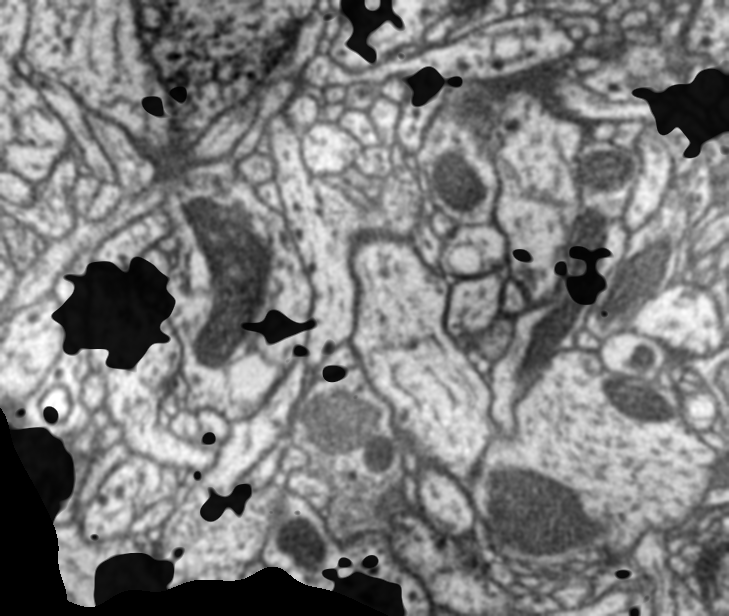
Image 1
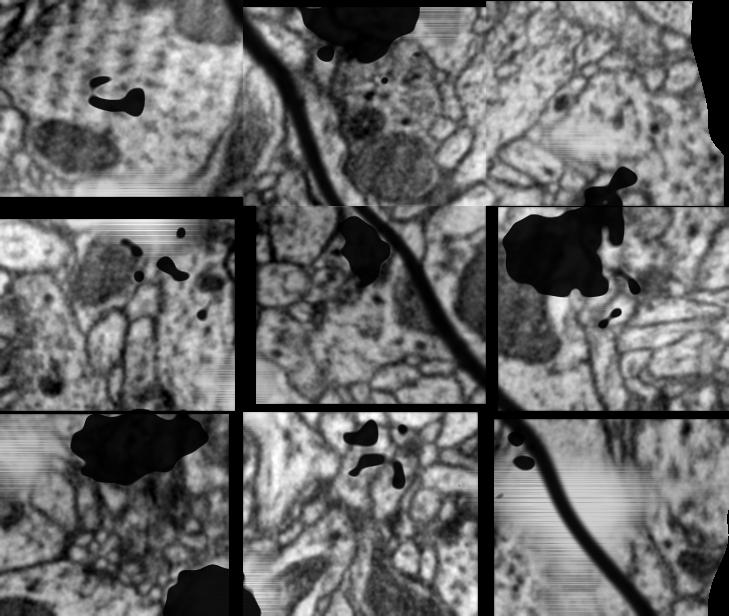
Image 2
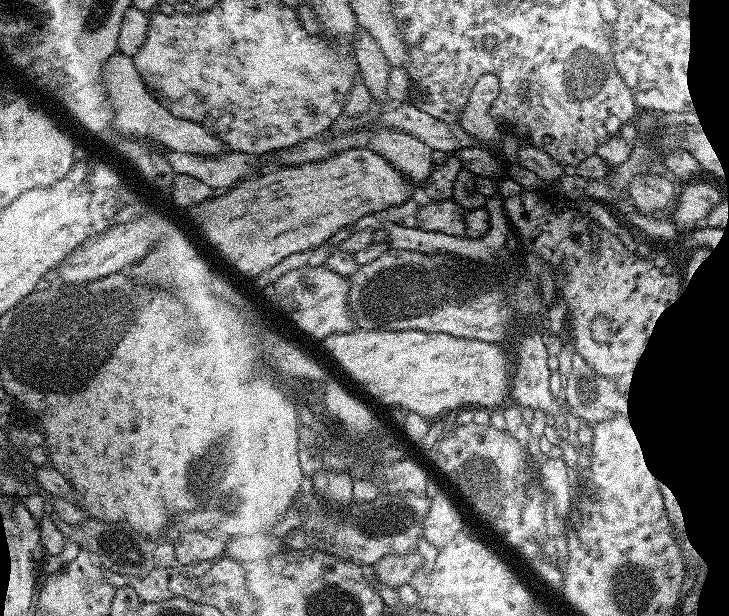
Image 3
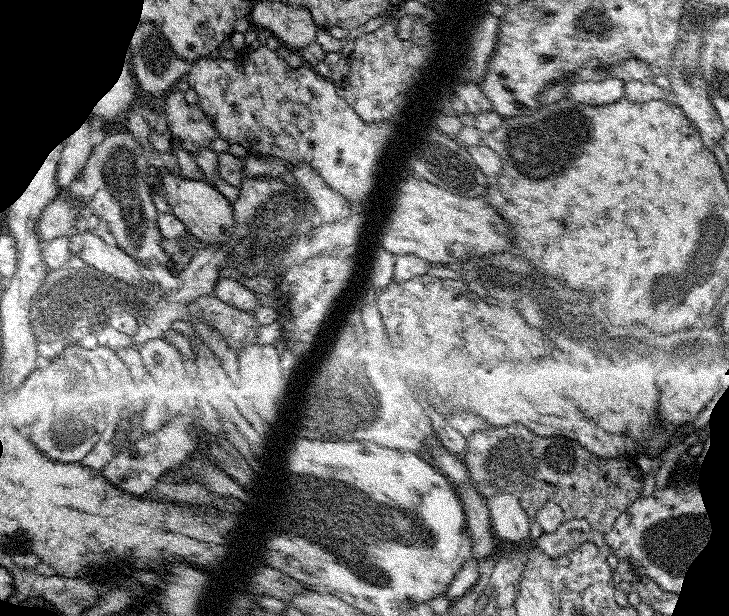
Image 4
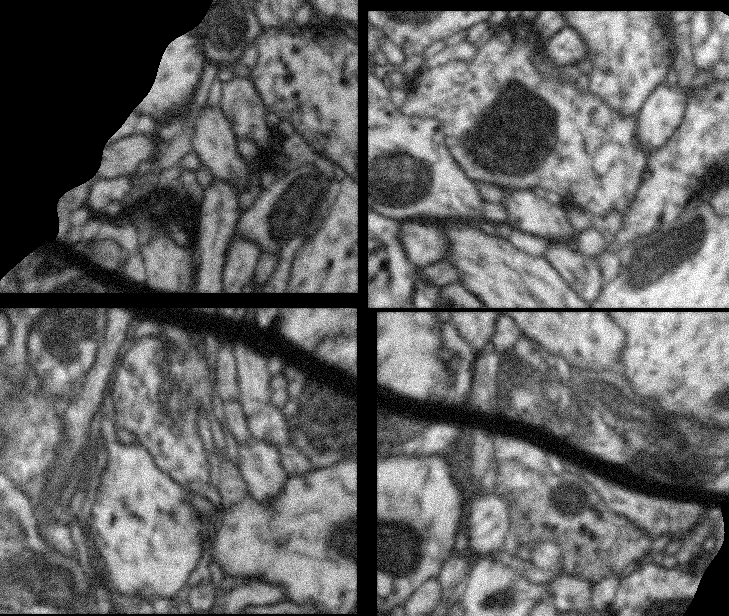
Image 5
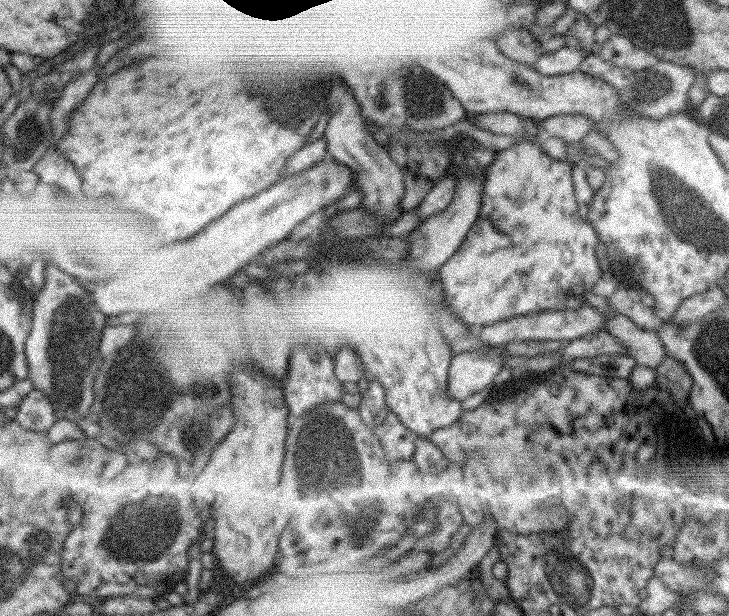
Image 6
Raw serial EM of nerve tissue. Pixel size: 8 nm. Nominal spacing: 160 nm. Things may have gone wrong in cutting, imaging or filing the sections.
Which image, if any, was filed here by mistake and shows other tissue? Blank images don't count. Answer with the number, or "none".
none

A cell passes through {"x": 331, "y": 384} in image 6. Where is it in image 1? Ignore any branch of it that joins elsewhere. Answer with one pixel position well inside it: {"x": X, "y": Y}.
{"x": 475, "y": 249}

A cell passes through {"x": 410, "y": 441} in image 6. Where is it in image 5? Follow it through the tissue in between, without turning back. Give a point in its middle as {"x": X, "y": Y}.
{"x": 240, "y": 263}

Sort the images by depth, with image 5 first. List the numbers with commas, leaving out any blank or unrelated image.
5, 4, 2, 1, 3, 6

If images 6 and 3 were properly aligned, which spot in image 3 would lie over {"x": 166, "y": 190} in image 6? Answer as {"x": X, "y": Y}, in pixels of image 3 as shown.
{"x": 196, "y": 412}

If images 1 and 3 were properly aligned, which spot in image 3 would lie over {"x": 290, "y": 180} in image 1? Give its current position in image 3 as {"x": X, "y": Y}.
{"x": 374, "y": 124}

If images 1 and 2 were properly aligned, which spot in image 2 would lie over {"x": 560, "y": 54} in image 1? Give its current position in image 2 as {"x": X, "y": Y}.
{"x": 177, "y": 498}

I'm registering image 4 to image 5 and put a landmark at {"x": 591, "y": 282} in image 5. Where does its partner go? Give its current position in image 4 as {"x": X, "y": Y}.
{"x": 484, "y": 186}

